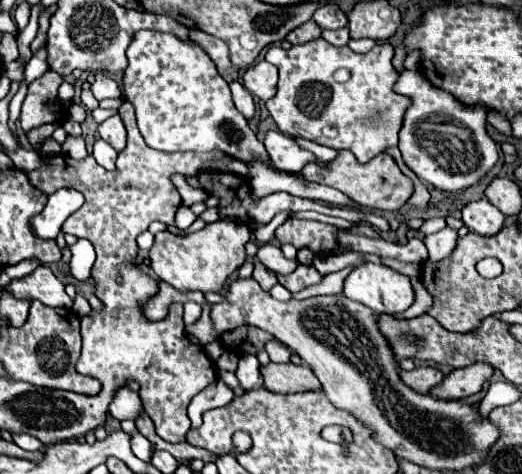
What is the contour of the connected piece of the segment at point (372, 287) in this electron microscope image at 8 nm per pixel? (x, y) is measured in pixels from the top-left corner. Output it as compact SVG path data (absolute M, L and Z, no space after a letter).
M376 263L358 265L344 281L344 295L362 305L368 305L376 313L400 313L414 303L414 291L412 291L410 279L406 275L396 273L390 267L376 265Z

